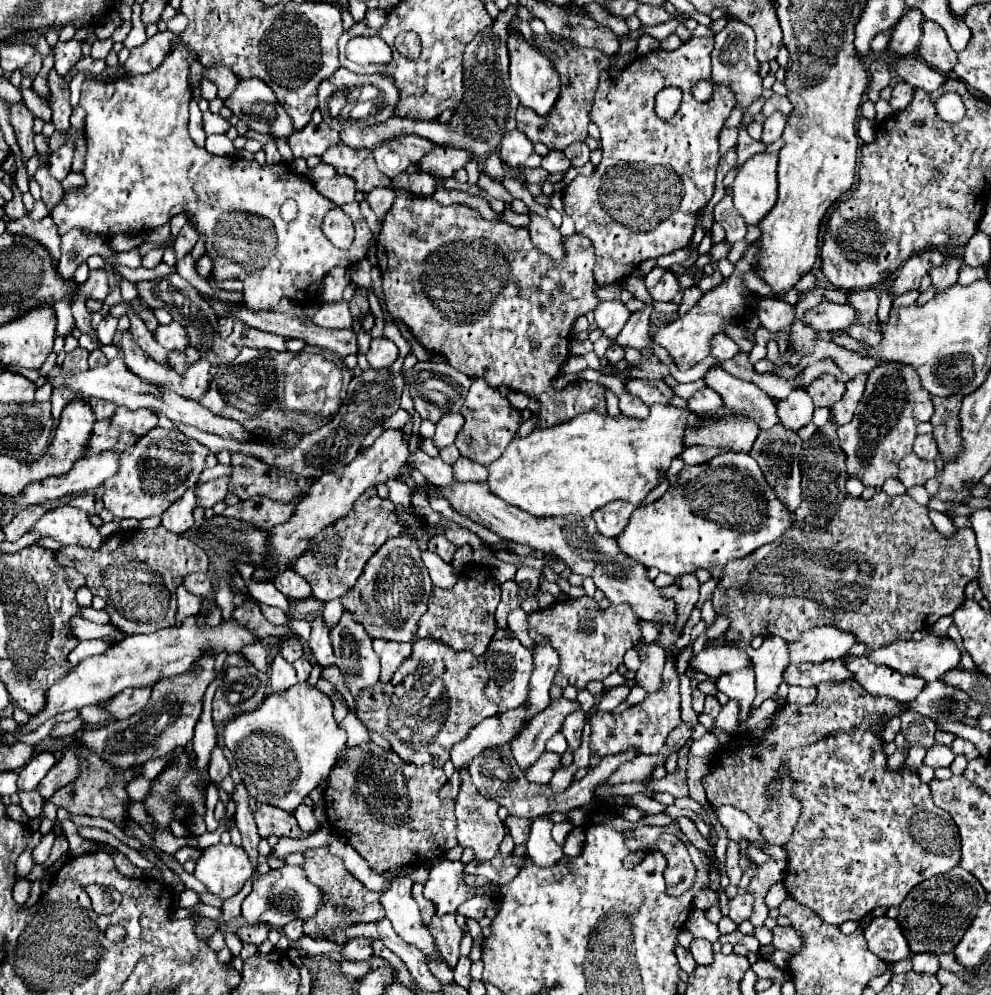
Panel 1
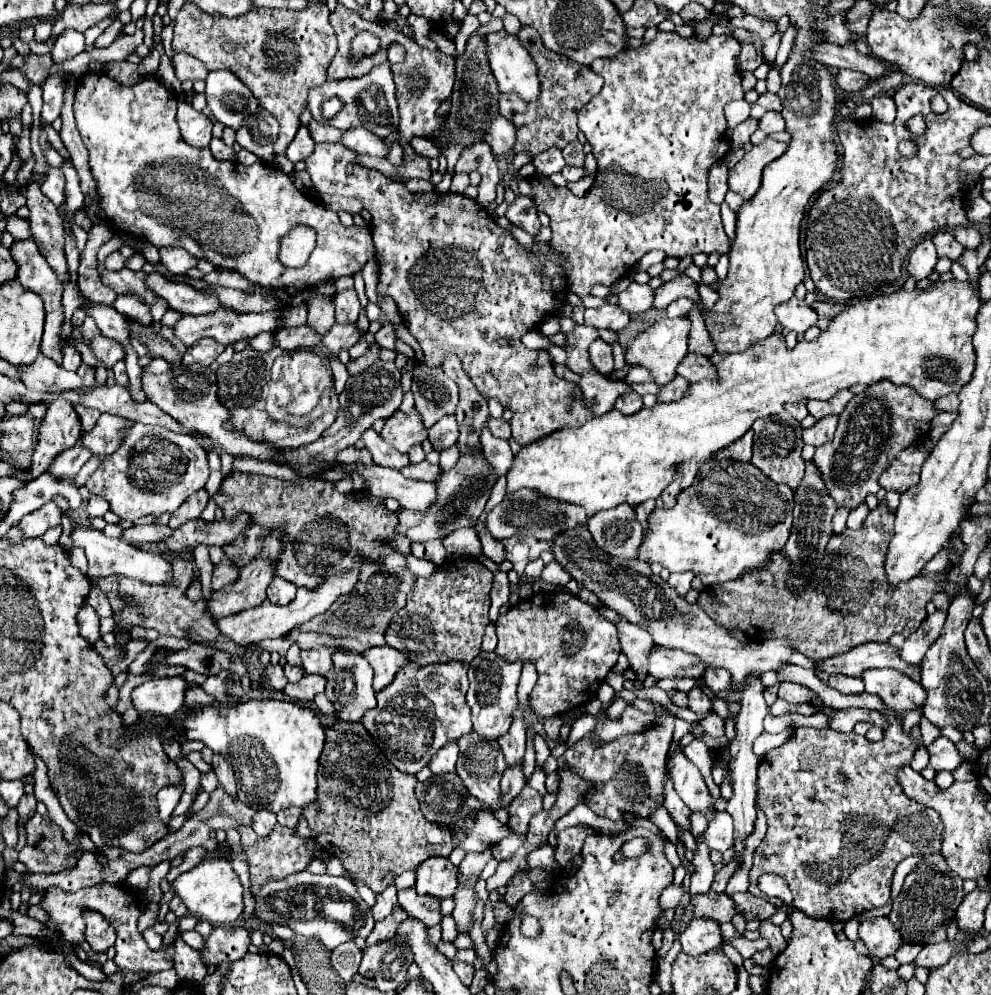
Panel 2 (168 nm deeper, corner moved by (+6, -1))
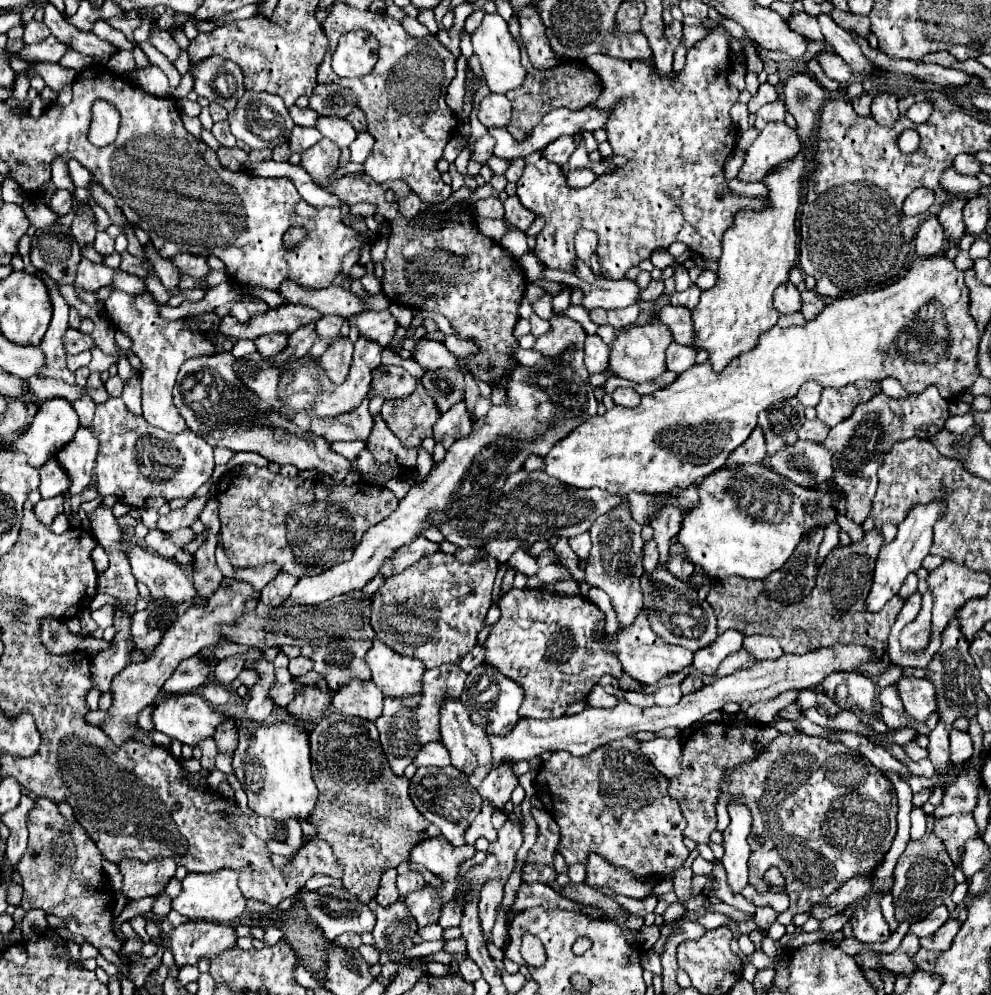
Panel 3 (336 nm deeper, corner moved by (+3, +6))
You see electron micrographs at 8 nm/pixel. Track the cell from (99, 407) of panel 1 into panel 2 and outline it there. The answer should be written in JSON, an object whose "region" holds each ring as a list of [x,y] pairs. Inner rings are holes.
{"region":[[[81,403],[75,405],[75,411],[77,411],[77,415],[81,417],[81,425],[83,425],[85,431],[91,431],[91,429],[95,427],[99,415],[101,415],[101,411],[91,409],[91,407],[85,407],[85,405],[81,405]]]}

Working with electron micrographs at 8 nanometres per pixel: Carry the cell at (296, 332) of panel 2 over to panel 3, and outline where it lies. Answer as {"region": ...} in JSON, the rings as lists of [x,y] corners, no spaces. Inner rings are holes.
{"region":[[[272,334],[272,336],[260,336],[254,340],[256,350],[266,358],[274,356],[274,352],[280,352],[280,348],[284,348],[284,344],[288,342],[288,334]]]}

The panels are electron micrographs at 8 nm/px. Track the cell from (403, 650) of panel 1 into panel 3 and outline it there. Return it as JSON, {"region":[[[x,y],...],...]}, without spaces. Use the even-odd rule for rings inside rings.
{"region":[[[374,640],[374,646],[368,650],[366,664],[372,670],[372,682],[386,698],[406,698],[422,692],[424,664],[392,652],[392,648],[380,644],[380,640]]]}

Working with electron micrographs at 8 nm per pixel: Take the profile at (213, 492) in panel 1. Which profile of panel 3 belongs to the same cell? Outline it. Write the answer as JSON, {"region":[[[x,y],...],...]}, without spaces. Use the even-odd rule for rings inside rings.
{"region":[[[190,498],[184,508],[170,510],[168,514],[160,516],[158,528],[160,528],[162,532],[176,532],[176,530],[180,530],[180,528],[192,526],[194,520],[200,516],[202,508],[206,506],[206,502],[208,502],[208,498]]]}

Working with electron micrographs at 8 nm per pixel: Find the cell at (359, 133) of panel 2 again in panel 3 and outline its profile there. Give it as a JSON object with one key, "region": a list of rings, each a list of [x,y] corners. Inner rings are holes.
{"region":[[[320,116],[318,122],[316,122],[316,128],[320,130],[322,136],[332,140],[338,148],[348,148],[350,142],[356,138],[352,124],[344,118],[324,118],[324,116]]]}

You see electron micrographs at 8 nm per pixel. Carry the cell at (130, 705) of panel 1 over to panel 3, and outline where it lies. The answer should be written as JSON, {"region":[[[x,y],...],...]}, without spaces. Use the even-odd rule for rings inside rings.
{"region":[[[200,656],[182,660],[180,666],[176,668],[176,672],[166,680],[162,690],[166,694],[176,694],[176,692],[192,692],[192,690],[204,686],[210,676],[210,660],[212,658],[208,658],[208,662],[202,662]]]}

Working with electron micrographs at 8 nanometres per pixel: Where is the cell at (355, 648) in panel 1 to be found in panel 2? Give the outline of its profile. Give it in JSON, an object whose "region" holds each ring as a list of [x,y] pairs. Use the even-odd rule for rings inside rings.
{"region":[[[337,647],[333,653],[333,669],[327,673],[327,699],[335,705],[335,711],[345,721],[359,721],[367,709],[375,707],[375,691],[373,691],[373,669],[365,661],[365,657],[357,651],[349,651],[345,647]]]}

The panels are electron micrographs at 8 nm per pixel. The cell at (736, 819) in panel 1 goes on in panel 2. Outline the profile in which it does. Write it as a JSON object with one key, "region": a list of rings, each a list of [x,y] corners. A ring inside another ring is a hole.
{"region":[[[677,749],[673,753],[671,761],[667,763],[667,769],[673,777],[675,791],[685,801],[685,805],[693,813],[703,813],[709,821],[713,821],[717,815],[717,809],[713,805],[711,793],[699,773],[699,769],[683,755],[681,749]]]}

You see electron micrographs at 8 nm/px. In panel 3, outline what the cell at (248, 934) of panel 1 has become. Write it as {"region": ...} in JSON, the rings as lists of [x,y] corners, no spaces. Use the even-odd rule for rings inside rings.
{"region":[[[184,922],[168,936],[160,932],[158,946],[170,948],[178,966],[196,964],[200,958],[216,956],[236,944],[236,932],[226,924]]]}

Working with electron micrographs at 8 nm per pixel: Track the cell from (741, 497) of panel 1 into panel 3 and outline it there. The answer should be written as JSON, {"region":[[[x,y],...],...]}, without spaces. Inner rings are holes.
{"region":[[[744,464],[736,468],[722,468],[700,482],[700,508],[684,516],[678,542],[686,548],[686,558],[692,564],[700,564],[702,570],[714,580],[728,576],[762,580],[786,564],[802,538],[810,536],[816,528],[826,528],[834,520],[836,512],[830,492],[800,488],[798,484],[784,480],[784,476],[762,468],[762,464]]]}

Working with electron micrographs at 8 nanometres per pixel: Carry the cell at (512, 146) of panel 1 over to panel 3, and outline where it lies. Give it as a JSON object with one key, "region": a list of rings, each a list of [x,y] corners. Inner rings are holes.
{"region":[[[488,94],[480,102],[478,120],[486,126],[500,126],[504,128],[510,122],[510,100],[504,94]]]}

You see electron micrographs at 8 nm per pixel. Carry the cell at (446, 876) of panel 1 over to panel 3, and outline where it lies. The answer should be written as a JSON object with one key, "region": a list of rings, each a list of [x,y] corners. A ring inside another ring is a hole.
{"region":[[[442,834],[436,838],[428,838],[418,842],[410,850],[410,860],[426,866],[432,874],[444,880],[456,880],[458,876],[458,864],[472,858],[476,854],[476,848],[470,844],[452,846]]]}

